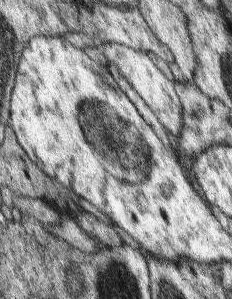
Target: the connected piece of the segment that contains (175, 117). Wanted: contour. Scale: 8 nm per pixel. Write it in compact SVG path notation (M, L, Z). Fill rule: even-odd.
M106 44L103 51L108 57L109 66L114 68L118 75L125 77L133 89L137 91L138 95L147 101L147 105L151 106L154 115L159 119L163 127L165 127L165 129L172 135L176 137L180 136L184 132L184 107L178 94L177 83L171 81L171 79L169 79L169 77L167 77L167 75L165 75L153 61L151 61L151 57L145 52L138 52L123 44Z

